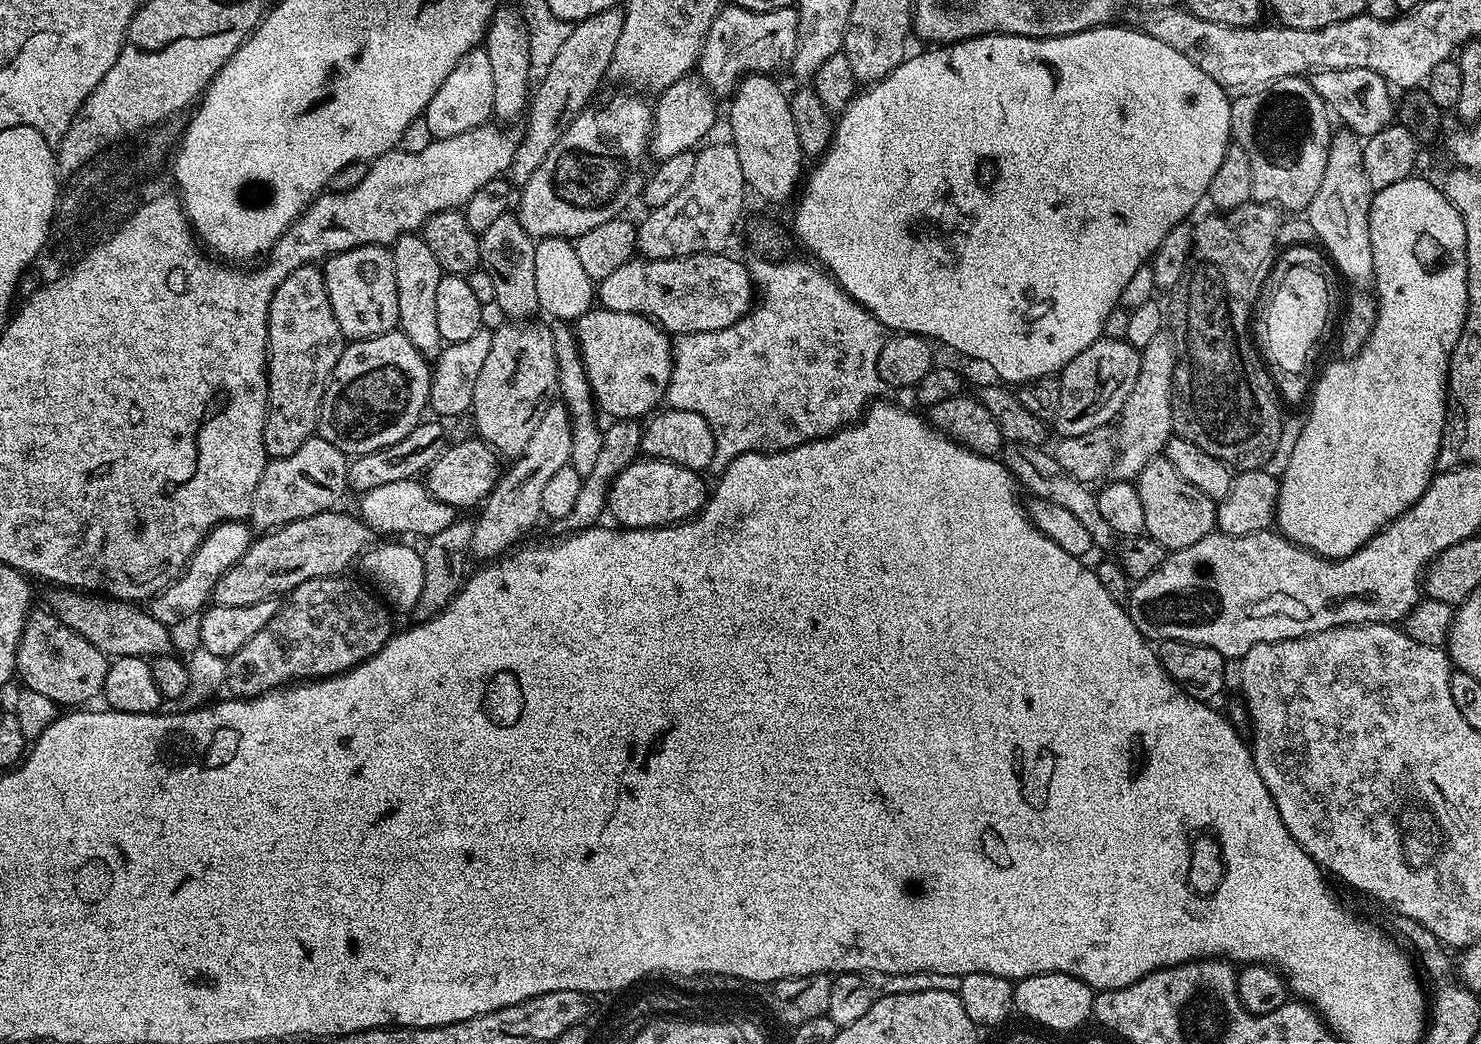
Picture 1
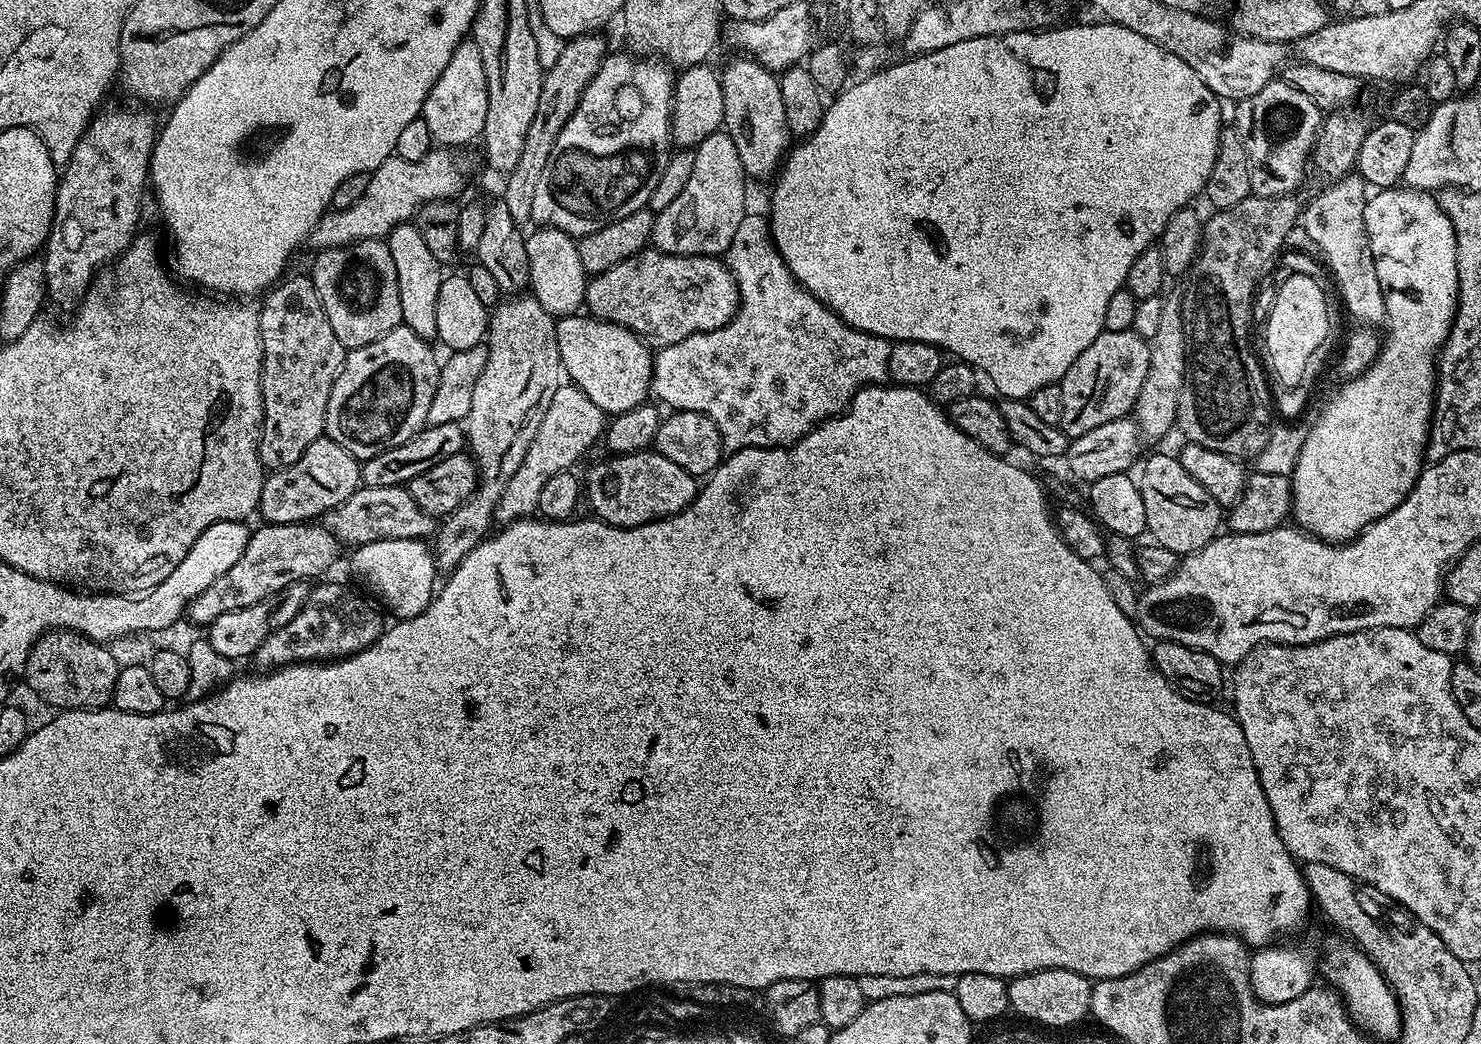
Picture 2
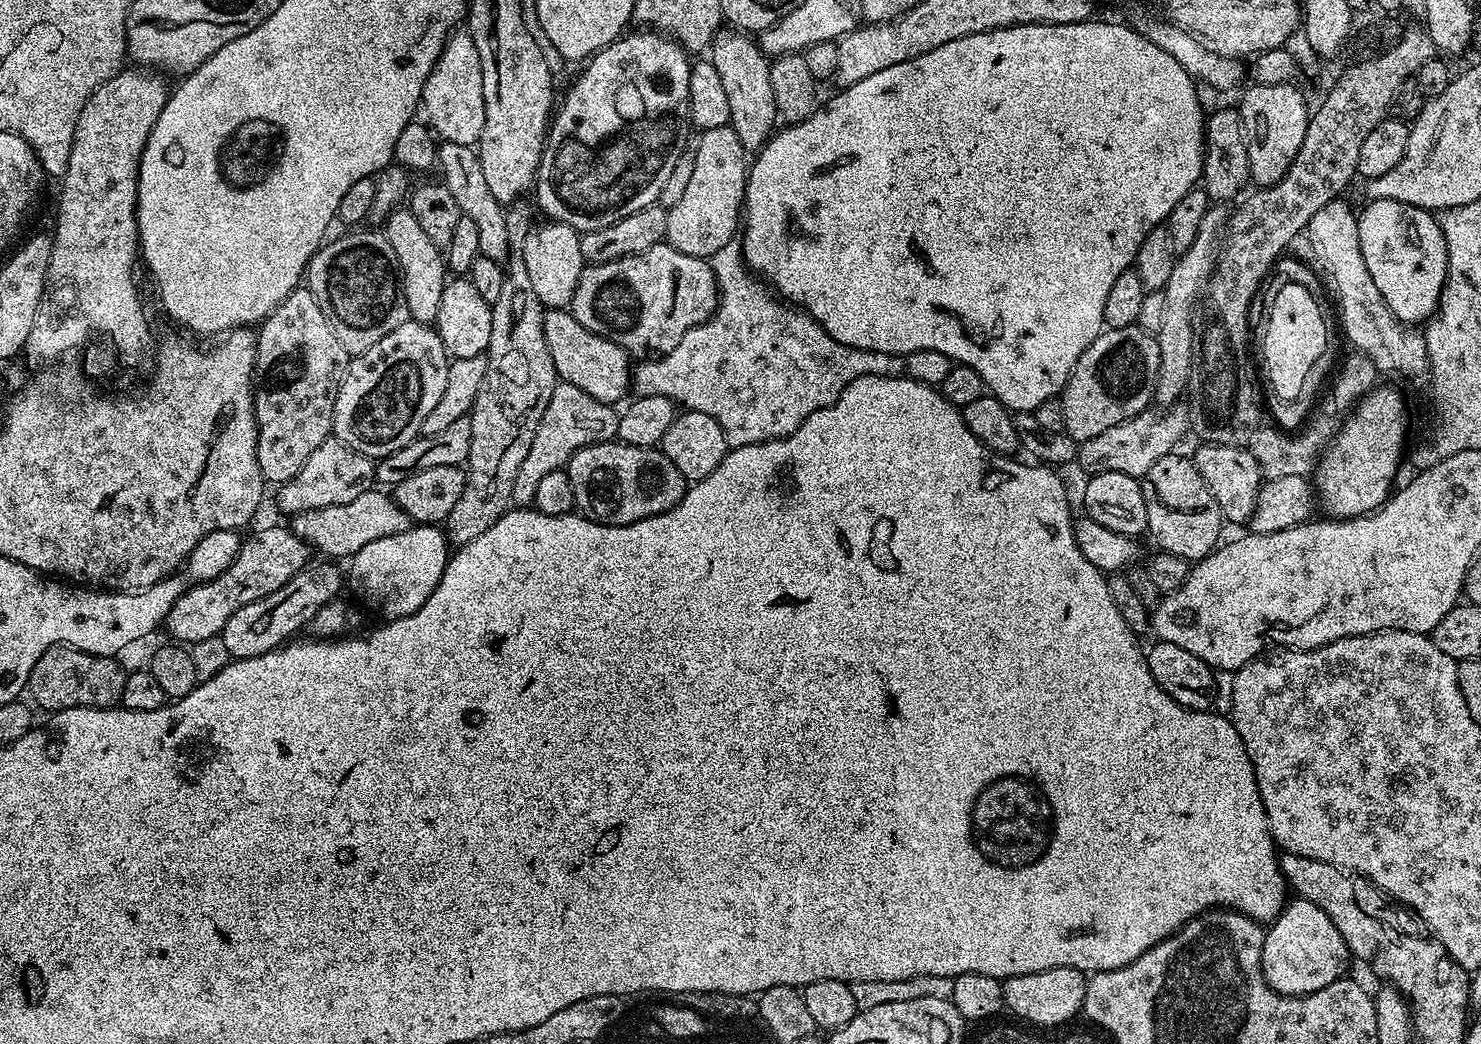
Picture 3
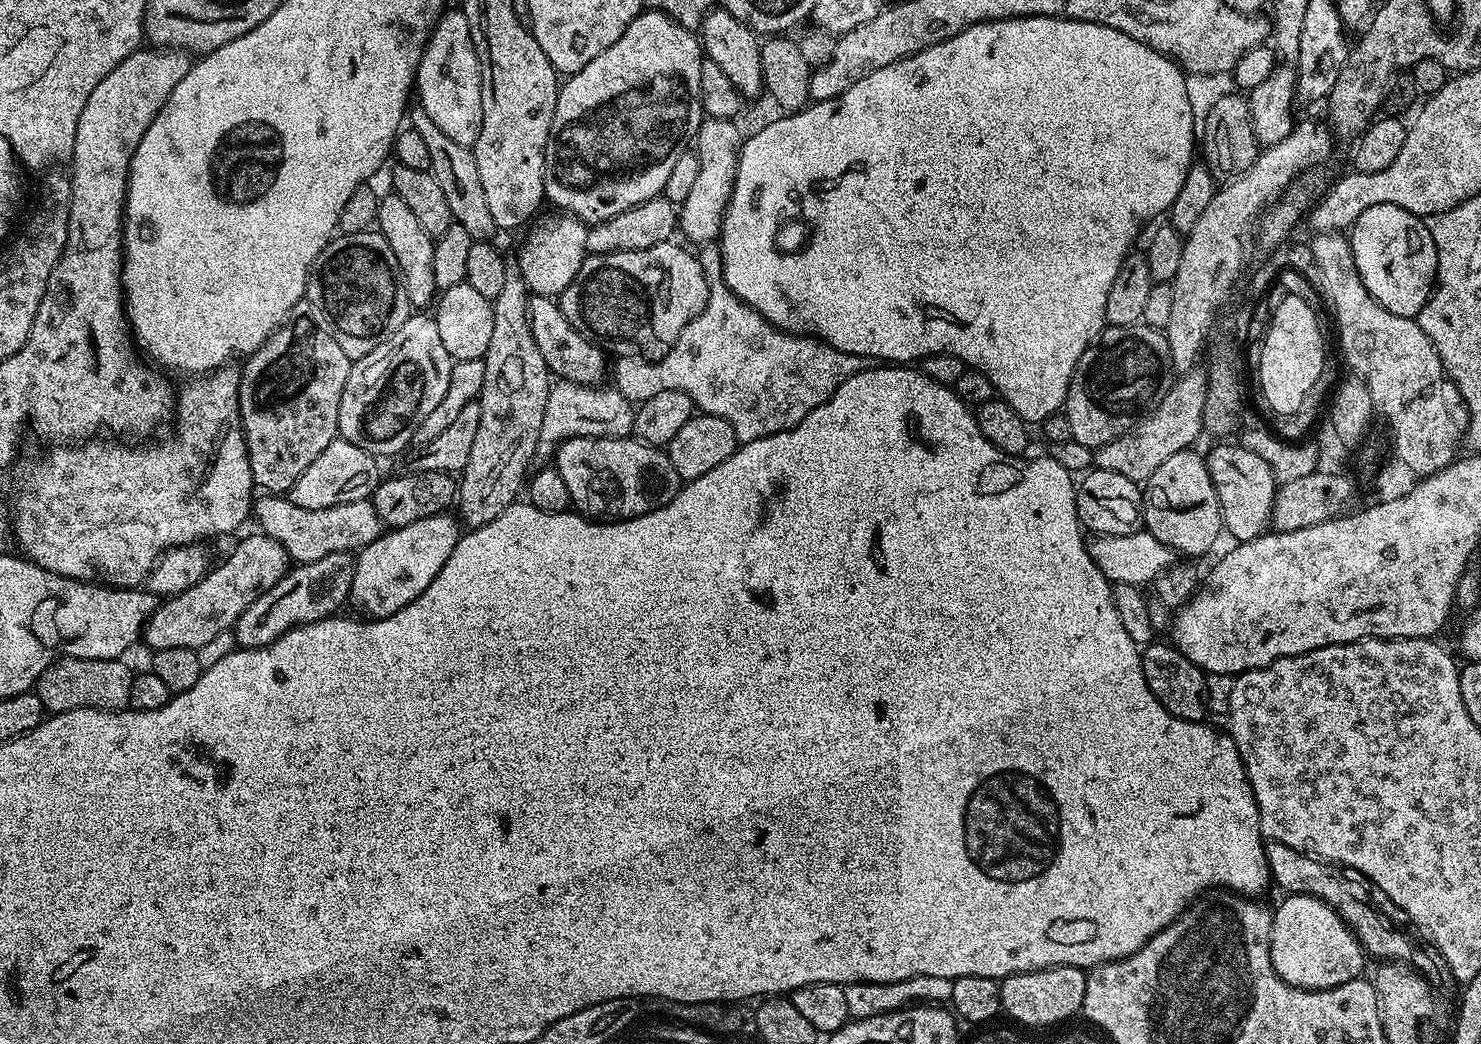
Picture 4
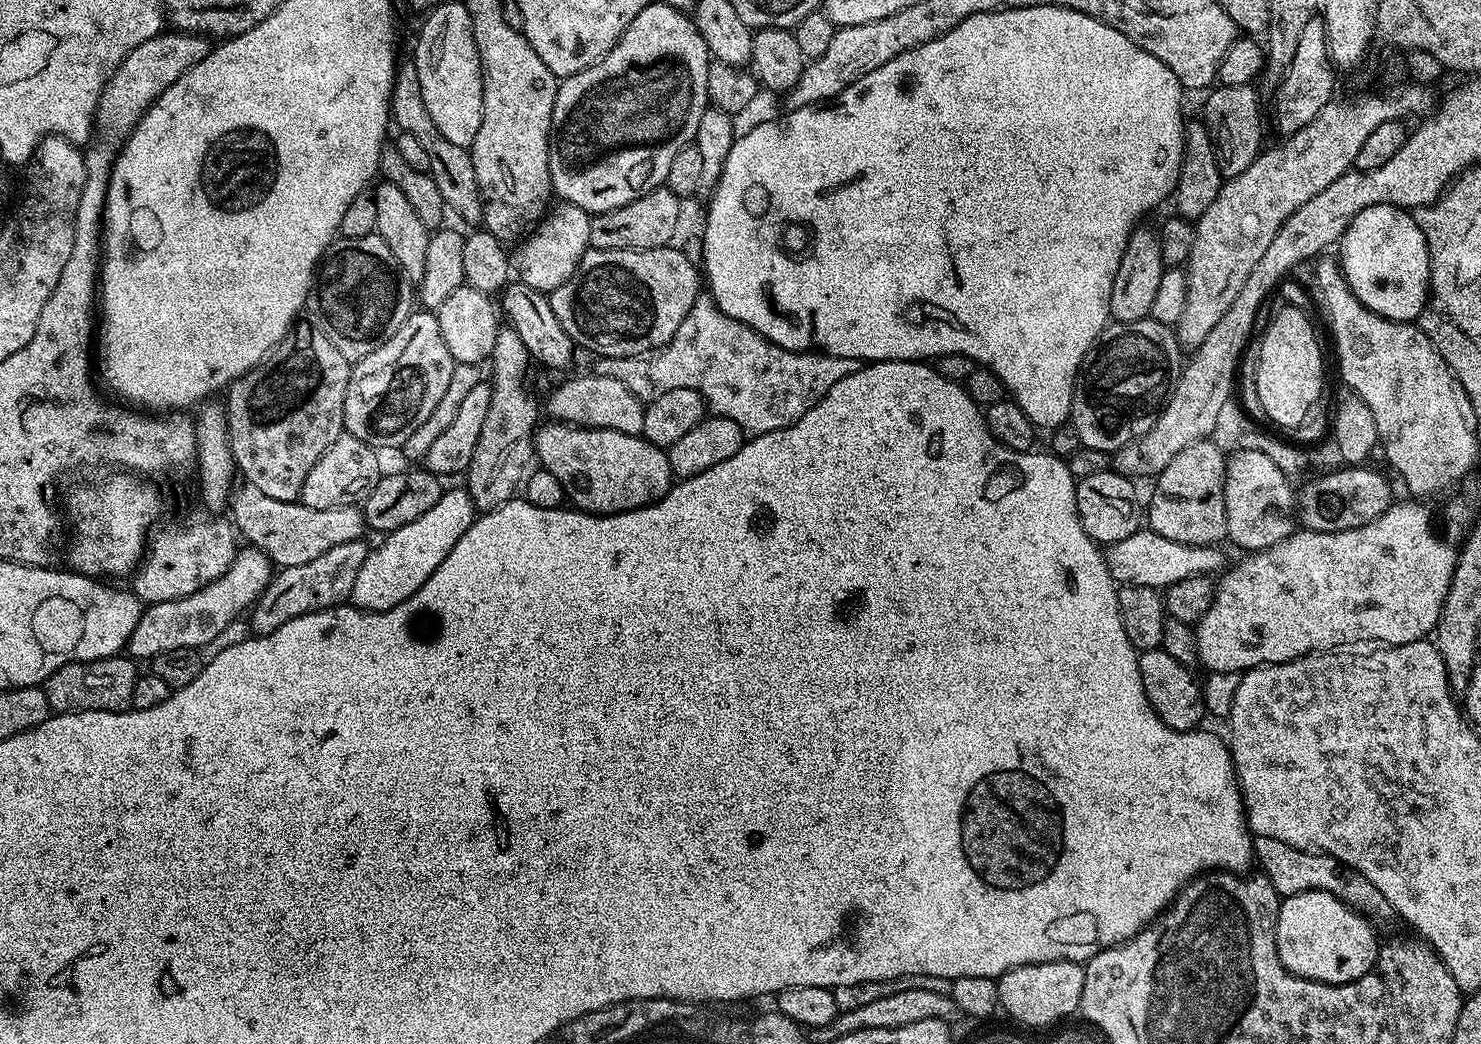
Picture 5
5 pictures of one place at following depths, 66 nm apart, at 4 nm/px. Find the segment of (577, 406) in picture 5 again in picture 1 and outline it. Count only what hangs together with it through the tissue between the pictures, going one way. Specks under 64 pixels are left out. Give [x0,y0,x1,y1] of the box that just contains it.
[471,402,571,562]

